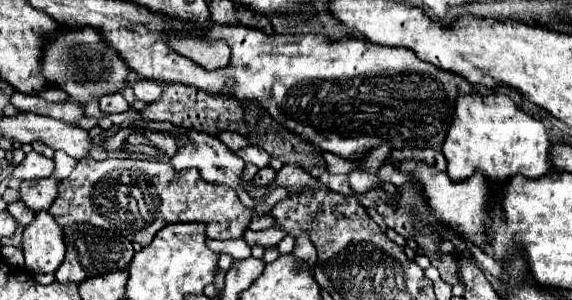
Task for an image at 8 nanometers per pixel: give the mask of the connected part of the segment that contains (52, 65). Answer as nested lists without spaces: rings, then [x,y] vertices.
[[[59,25],[51,37],[43,43],[43,77],[51,81],[57,89],[65,91],[75,103],[89,103],[93,99],[101,99],[103,95],[119,93],[123,89],[123,81],[129,75],[127,63],[111,49],[93,27],[67,27]]]

